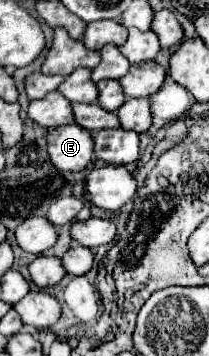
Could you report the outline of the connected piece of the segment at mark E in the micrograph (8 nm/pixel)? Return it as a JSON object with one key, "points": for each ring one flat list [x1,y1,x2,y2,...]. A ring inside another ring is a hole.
{"points":[[77,123,49,129,47,153,59,171,83,171,93,161,93,139]]}

